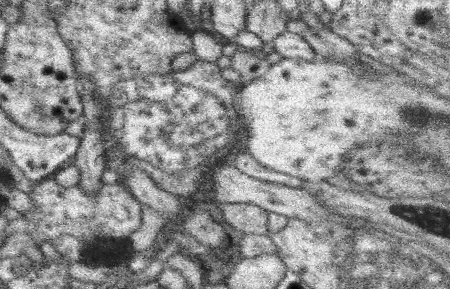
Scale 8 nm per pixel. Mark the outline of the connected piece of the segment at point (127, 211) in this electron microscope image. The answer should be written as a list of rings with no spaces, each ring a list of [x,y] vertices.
[[[53,176],[43,179],[41,182],[34,183],[33,190],[29,193],[29,197],[35,202],[34,211],[23,213],[34,226],[37,226],[38,232],[43,233],[49,241],[56,240],[61,234],[69,234],[76,238],[82,239],[85,244],[85,237],[101,238],[105,245],[101,245],[101,251],[105,251],[105,247],[109,245],[111,253],[121,253],[125,251],[125,247],[129,247],[129,237],[137,231],[142,224],[141,204],[135,199],[135,196],[128,191],[122,181],[118,181],[109,185],[102,183],[94,195],[87,195],[79,185],[72,187],[62,187],[55,182]]]

